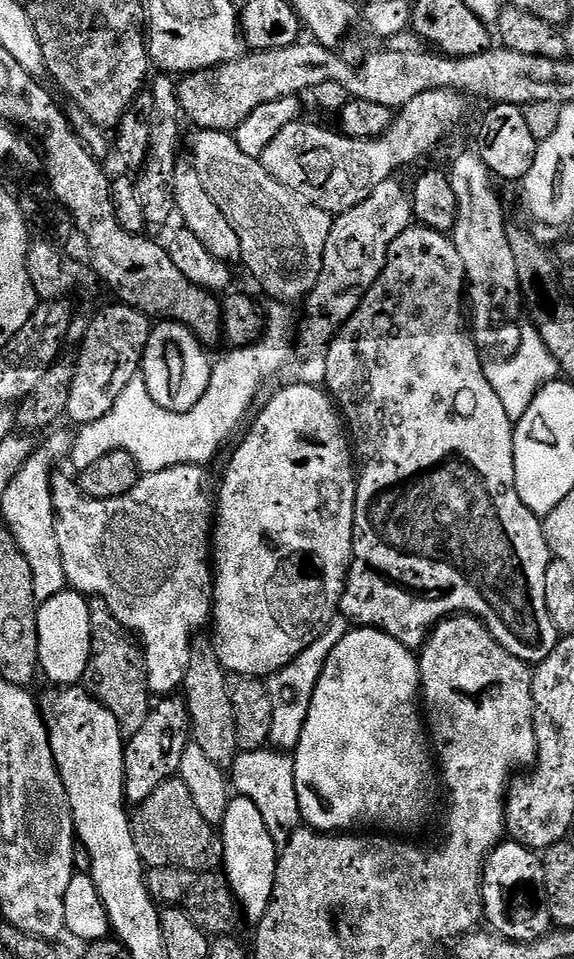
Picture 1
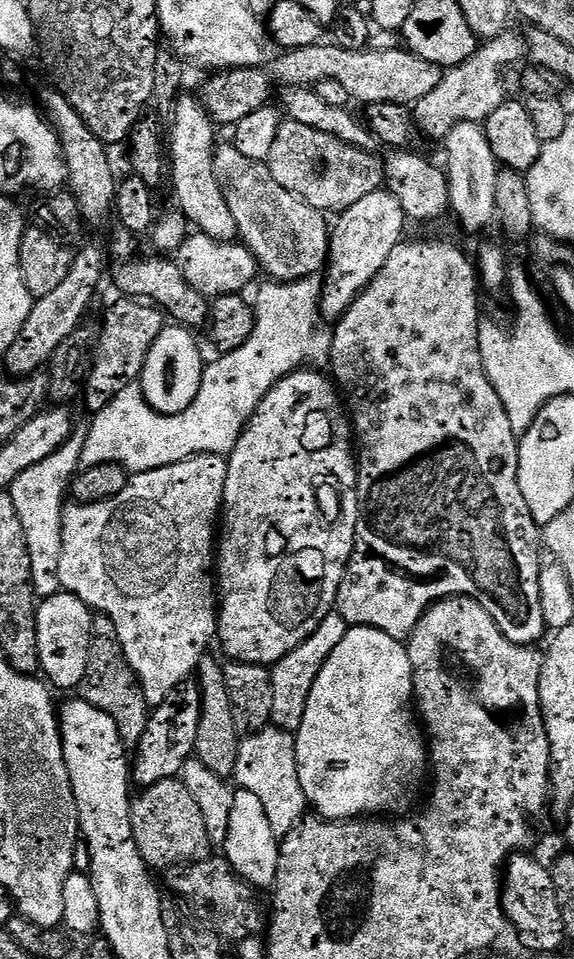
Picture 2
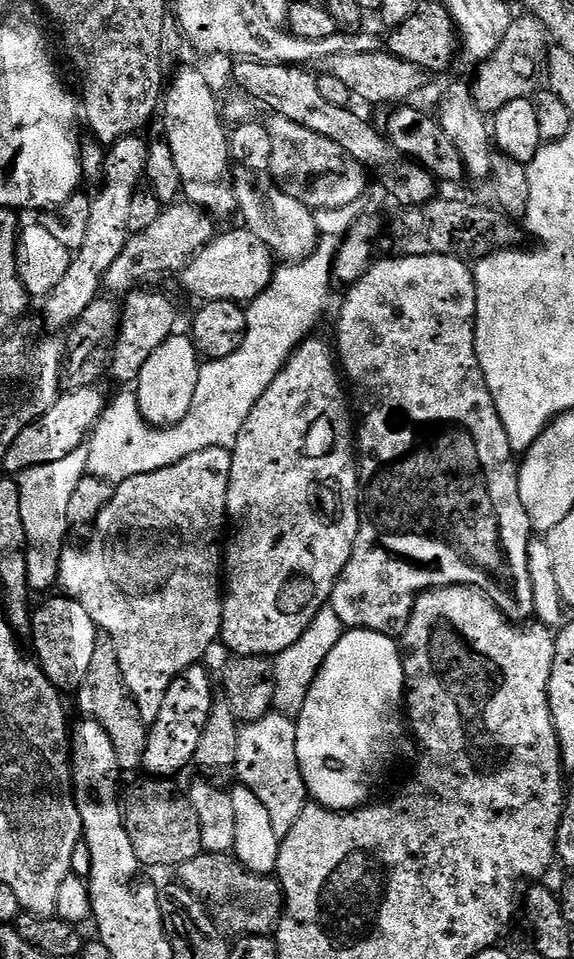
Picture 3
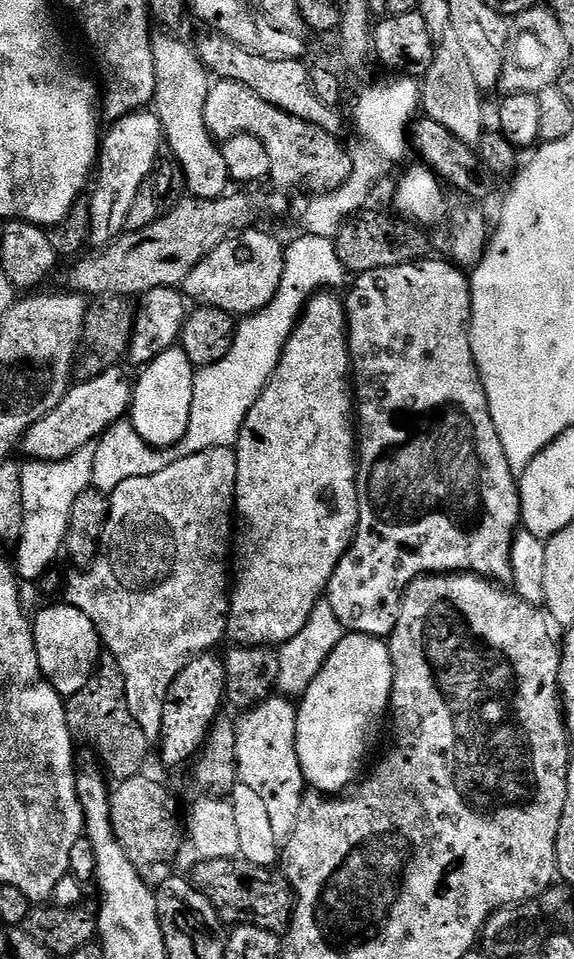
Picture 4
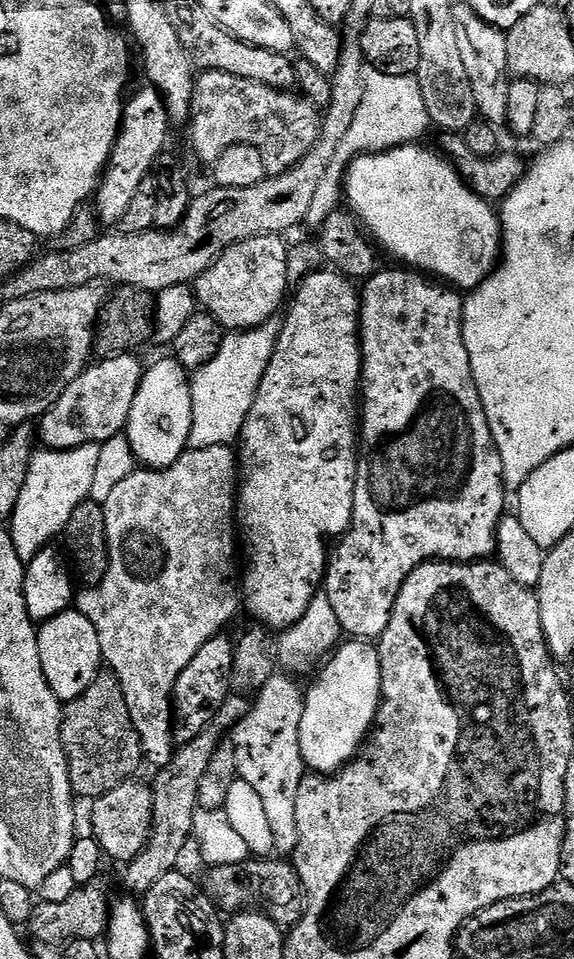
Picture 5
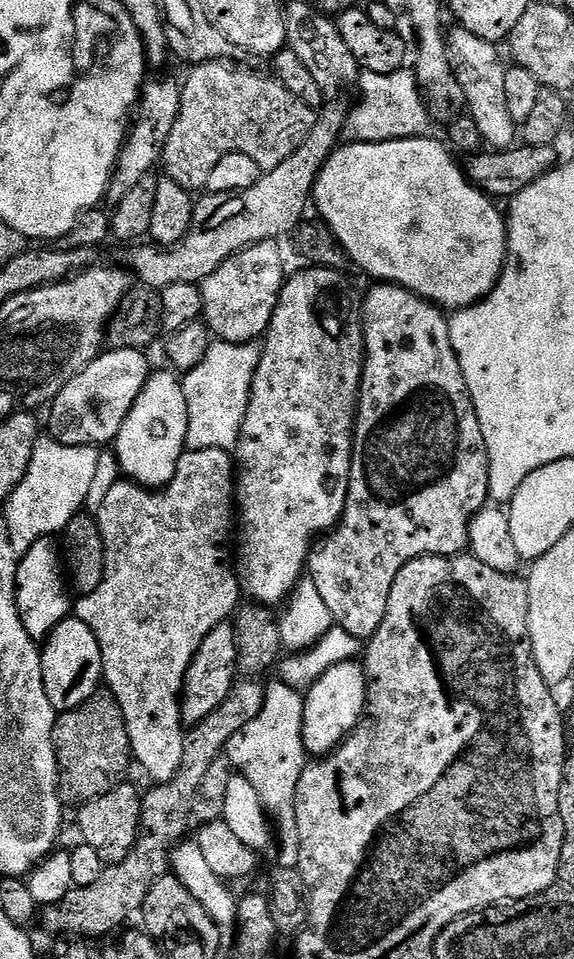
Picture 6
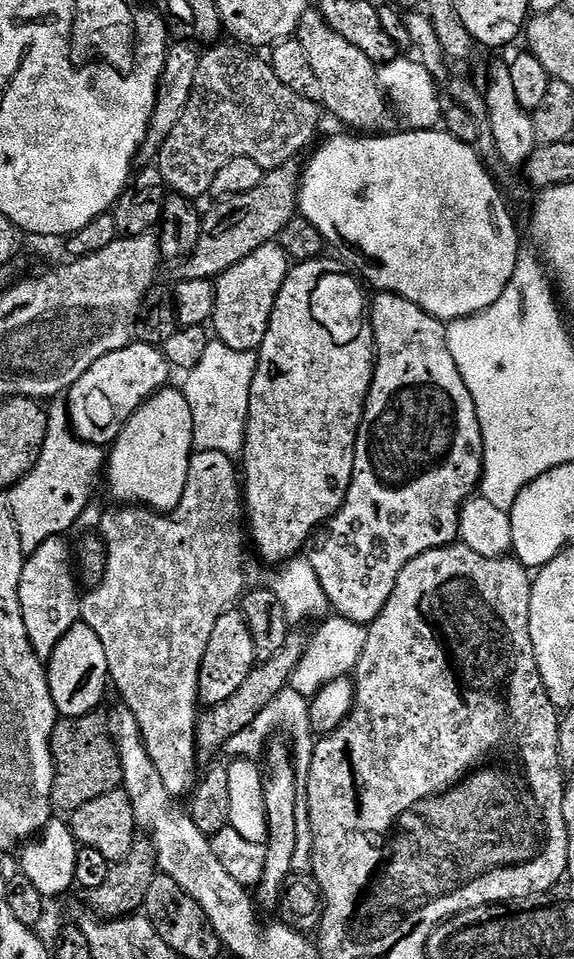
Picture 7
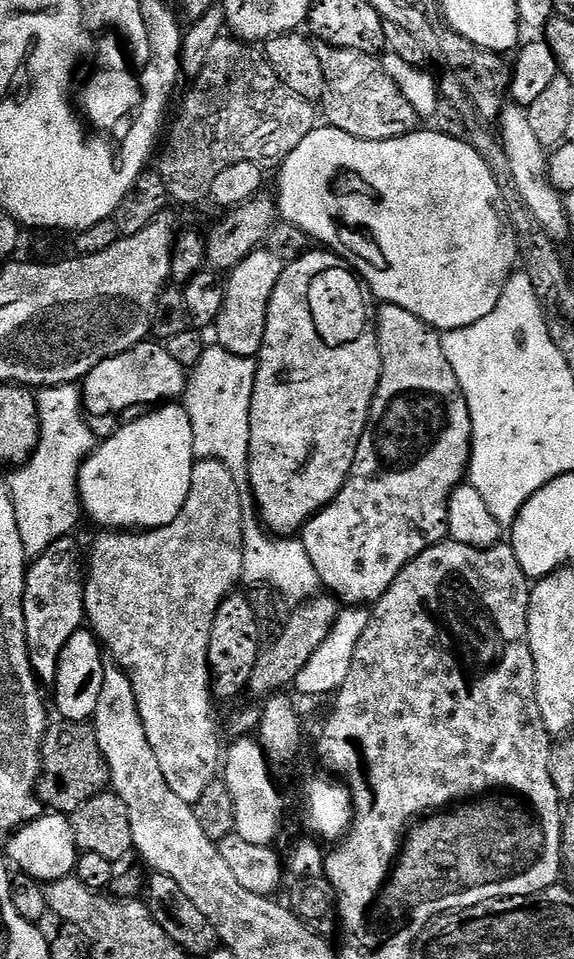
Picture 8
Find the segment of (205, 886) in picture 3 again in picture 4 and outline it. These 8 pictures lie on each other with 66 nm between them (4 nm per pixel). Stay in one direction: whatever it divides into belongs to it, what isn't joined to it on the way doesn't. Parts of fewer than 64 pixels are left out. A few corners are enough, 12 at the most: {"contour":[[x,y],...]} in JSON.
{"contour":[[200,860],[196,889],[225,925],[288,931],[296,893],[283,871]]}

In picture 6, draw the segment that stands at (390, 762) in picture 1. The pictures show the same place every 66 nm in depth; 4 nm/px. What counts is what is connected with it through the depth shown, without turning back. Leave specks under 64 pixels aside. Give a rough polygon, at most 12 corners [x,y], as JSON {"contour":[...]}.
{"contour":[[359,663],[334,666],[304,701],[304,746],[323,758],[368,702]]}

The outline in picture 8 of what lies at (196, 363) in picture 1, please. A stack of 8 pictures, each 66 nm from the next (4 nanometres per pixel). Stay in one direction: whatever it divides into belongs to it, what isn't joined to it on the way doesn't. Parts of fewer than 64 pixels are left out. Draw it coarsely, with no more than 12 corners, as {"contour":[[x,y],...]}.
{"contour":[[176,402],[117,427],[80,468],[104,530],[161,528],[198,459]]}

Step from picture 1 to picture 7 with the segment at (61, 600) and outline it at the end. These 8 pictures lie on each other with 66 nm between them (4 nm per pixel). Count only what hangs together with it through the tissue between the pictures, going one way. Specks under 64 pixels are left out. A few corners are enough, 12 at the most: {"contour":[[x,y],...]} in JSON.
{"contour":[[77,622],[47,657],[61,717],[89,716],[109,687],[106,650]]}

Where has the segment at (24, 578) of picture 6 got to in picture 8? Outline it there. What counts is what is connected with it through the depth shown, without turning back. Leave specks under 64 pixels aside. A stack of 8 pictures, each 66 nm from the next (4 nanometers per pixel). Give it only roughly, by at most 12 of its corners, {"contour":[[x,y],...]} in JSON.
{"contour":[[58,538],[24,583],[32,671],[55,685],[86,620],[80,548]]}

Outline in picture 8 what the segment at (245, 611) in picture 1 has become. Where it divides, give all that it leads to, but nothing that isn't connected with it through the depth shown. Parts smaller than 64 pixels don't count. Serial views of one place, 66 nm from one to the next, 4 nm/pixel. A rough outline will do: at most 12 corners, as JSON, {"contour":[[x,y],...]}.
{"contour":[[345,257],[270,298],[250,406],[259,519],[299,533],[344,488],[382,374]]}

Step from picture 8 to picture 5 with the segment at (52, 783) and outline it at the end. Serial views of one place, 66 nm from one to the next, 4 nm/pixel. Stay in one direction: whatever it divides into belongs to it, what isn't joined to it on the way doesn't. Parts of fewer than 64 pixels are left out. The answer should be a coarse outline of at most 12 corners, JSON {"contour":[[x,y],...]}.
{"contour":[[101,671],[63,705],[77,797],[133,779],[145,763],[118,678]]}

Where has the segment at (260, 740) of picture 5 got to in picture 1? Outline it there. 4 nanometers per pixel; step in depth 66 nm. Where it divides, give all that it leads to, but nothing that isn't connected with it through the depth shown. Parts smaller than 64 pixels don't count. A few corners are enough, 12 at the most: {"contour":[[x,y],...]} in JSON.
{"contour":[[240,752],[230,784],[282,846],[301,827],[296,761]]}

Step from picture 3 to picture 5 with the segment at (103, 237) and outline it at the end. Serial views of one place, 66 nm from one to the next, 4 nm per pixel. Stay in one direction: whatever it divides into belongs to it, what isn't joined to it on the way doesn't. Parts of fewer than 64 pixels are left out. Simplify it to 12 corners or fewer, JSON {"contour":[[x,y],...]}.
{"contour":[[144,86],[125,103],[94,193],[119,225],[166,148],[168,106]]}

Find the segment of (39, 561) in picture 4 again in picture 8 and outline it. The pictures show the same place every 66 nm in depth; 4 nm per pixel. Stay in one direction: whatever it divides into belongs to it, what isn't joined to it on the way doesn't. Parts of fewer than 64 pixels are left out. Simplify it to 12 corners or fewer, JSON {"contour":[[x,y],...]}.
{"contour":[[76,384],[39,389],[40,441],[7,477],[18,534],[41,556],[82,520],[98,437]]}

